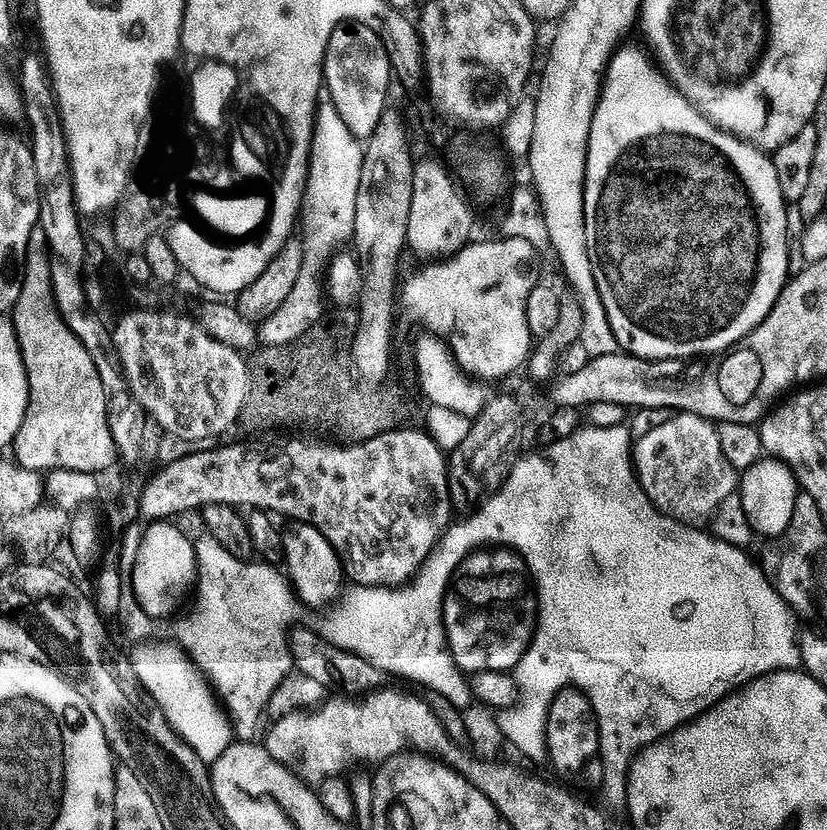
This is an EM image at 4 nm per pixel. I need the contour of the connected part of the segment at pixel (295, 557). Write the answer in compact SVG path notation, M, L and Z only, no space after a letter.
M296 522L291 527L289 532L287 529L283 533L282 560L283 563L288 563L286 575L295 589L299 603L304 606L309 604L312 608L324 608L327 604L335 605L341 599L340 591L344 588L344 580L346 584L346 564L341 553L323 536L315 524Z

